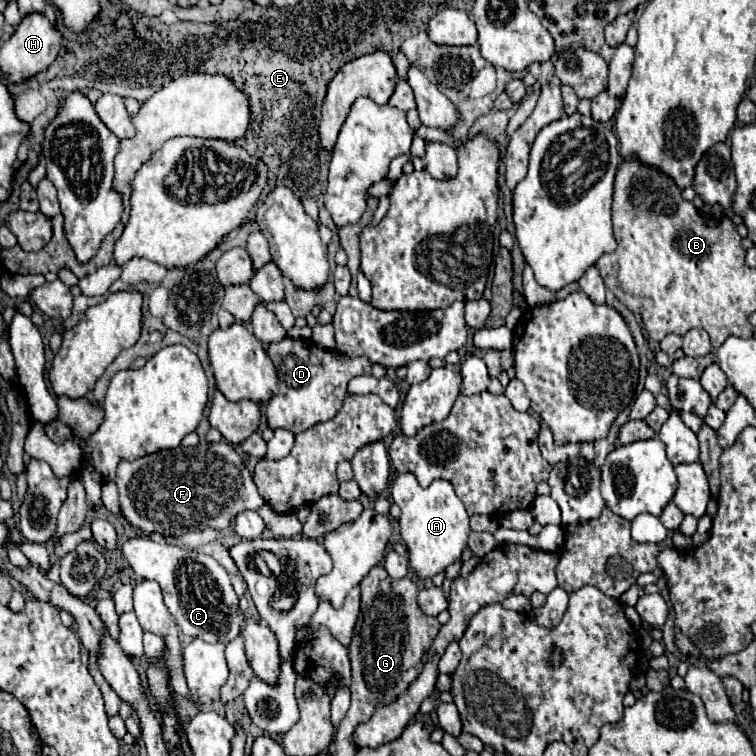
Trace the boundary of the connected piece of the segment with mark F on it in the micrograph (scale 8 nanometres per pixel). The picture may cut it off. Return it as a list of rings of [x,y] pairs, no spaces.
[[[226,440],[220,442],[200,442],[198,446],[178,446],[170,450],[160,450],[154,454],[146,454],[132,462],[120,460],[116,470],[116,486],[120,512],[128,520],[130,526],[138,528],[142,534],[158,532],[162,536],[178,538],[188,530],[204,530],[210,526],[212,530],[224,530],[232,524],[232,520],[244,510],[258,510],[266,500],[258,494],[258,488],[252,480],[250,470],[244,466],[240,454]]]

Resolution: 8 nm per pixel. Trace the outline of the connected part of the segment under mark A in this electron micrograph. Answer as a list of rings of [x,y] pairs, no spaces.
[[[400,474],[390,488],[392,500],[402,510],[400,534],[408,548],[410,568],[420,578],[432,578],[444,572],[450,564],[460,560],[462,550],[468,544],[470,524],[464,504],[454,494],[454,488],[446,480],[434,480],[428,488],[422,488],[412,474]]]

